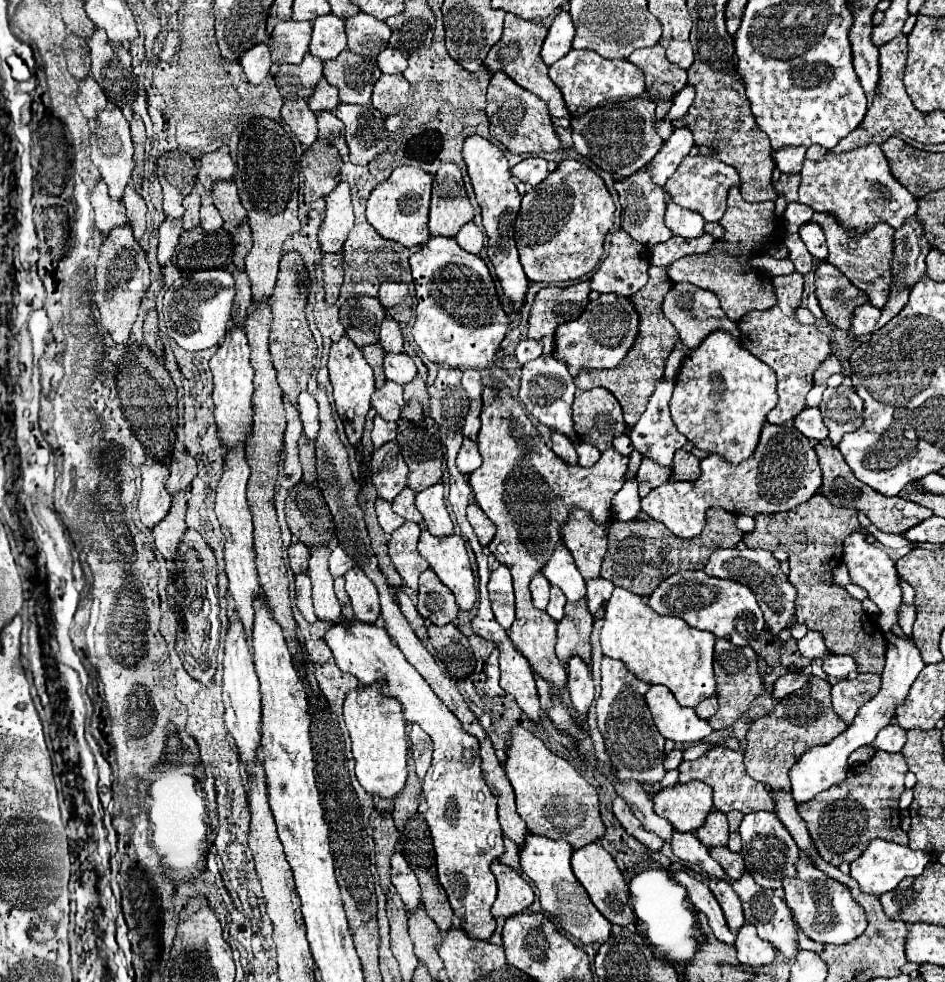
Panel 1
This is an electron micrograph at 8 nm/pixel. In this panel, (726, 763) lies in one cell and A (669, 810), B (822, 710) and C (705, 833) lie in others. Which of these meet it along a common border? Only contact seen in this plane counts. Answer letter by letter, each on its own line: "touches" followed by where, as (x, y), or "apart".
A: touches (705, 783)
B: touches (751, 776)
C: touches (720, 811)

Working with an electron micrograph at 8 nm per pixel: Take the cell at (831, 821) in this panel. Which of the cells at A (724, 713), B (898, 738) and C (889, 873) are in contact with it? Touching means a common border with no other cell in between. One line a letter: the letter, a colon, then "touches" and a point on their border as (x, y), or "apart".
A: apart
B: touches (888, 751)
C: touches (881, 839)

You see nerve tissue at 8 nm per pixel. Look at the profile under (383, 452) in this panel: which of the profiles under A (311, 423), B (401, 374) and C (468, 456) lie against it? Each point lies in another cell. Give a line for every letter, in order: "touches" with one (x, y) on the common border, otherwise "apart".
A: apart
B: apart
C: apart

